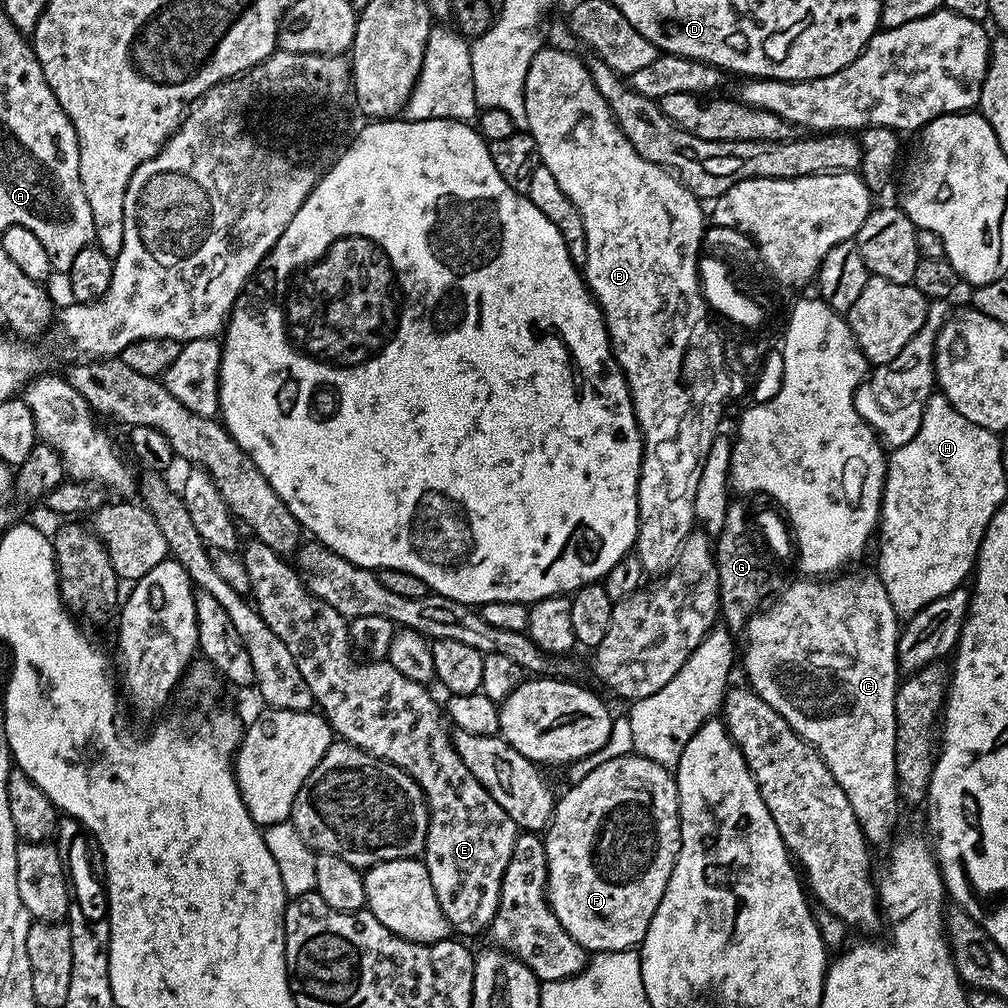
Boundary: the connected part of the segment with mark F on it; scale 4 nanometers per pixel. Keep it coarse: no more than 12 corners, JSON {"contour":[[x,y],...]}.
{"contour":[[627,754],[555,801],[548,905],[589,953],[644,943],[676,777]]}

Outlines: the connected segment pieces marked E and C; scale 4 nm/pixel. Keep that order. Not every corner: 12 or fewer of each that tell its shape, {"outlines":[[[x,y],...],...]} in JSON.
{"outlines":[[[258,539],[255,609],[339,739],[428,799],[422,859],[453,933],[498,908],[516,823],[429,689],[359,664],[345,616]],[[875,571],[796,580],[747,683],[893,843],[898,617]]]}

